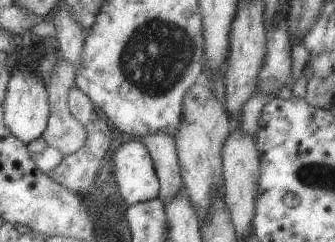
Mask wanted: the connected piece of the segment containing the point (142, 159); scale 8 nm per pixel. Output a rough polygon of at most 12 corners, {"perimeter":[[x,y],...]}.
{"perimeter":[[141,141],[111,159],[120,201],[158,198],[159,181]]}

